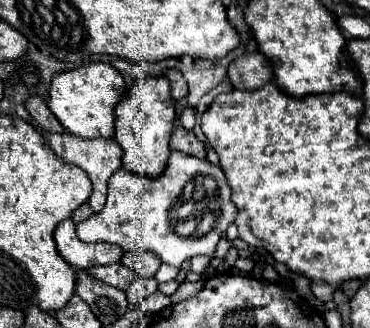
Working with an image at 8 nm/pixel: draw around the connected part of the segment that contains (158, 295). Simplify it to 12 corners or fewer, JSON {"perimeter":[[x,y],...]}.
{"perimeter":[[155,291],[141,303],[145,311],[161,311],[171,305],[169,295]]}

